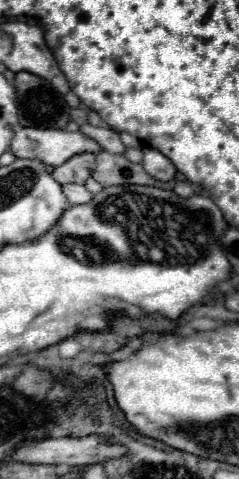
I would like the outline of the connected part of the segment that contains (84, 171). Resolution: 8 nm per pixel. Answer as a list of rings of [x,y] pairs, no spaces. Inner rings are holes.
[[[80,154],[80,156],[72,156],[72,160],[60,164],[58,168],[54,168],[52,176],[56,182],[66,184],[66,182],[76,182],[76,184],[84,184],[96,166],[96,156],[94,154]]]

